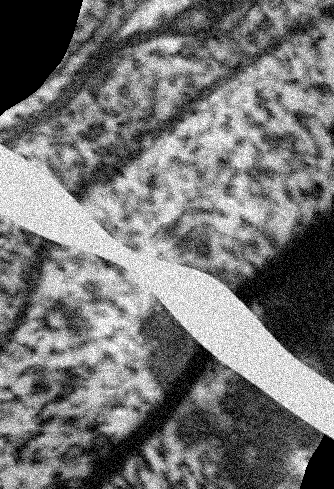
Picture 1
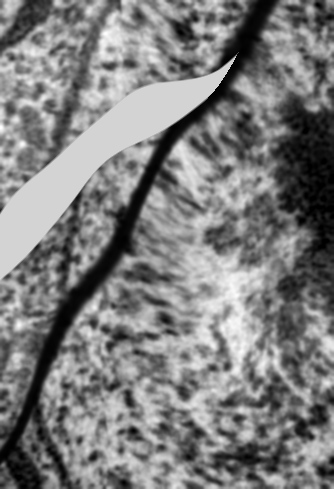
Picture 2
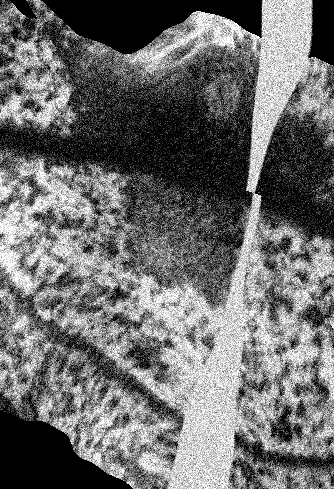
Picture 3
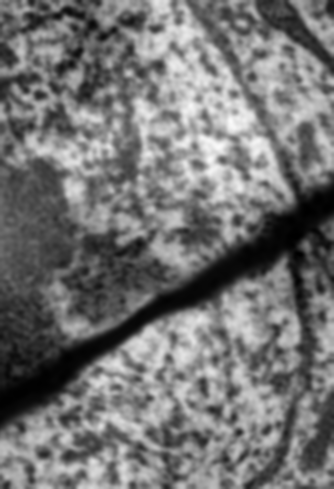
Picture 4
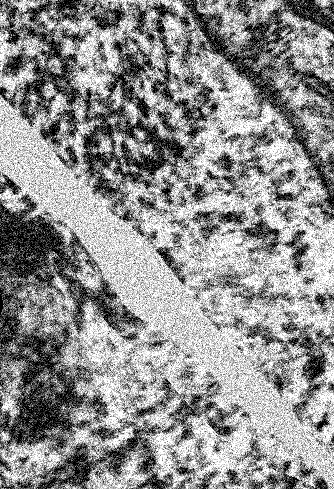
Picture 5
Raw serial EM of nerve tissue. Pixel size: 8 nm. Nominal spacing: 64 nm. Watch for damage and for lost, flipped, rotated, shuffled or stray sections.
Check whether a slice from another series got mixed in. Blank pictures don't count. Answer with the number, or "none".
none

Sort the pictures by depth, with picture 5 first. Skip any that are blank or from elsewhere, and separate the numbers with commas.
5, 2, 4, 1, 3

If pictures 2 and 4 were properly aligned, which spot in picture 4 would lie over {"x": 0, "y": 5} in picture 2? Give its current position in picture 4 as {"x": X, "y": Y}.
{"x": 311, "y": 1}

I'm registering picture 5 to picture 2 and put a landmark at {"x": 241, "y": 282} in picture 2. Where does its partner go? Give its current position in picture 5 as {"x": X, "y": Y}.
{"x": 96, "y": 350}

